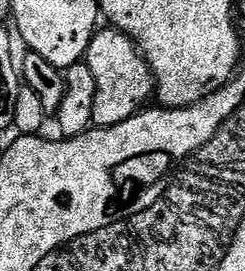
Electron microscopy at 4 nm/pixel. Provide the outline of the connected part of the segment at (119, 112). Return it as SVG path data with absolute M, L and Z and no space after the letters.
M99 29L86 50L85 63L96 77L96 105L92 107L93 126L111 127L128 121L147 106L156 91L150 63L130 36L117 29Z

